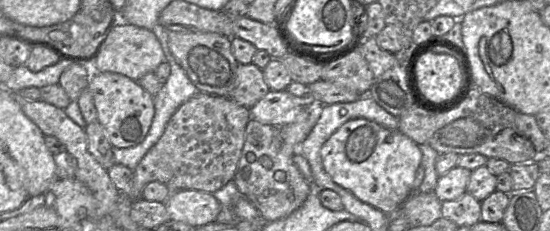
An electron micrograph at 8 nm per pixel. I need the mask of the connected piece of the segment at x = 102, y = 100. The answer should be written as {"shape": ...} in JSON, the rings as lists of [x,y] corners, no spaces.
{"shape":[[[93,70],[88,88],[93,94],[98,122],[105,129],[112,147],[133,147],[144,140],[154,117],[154,101],[151,94],[144,90],[137,81],[125,75]]]}

